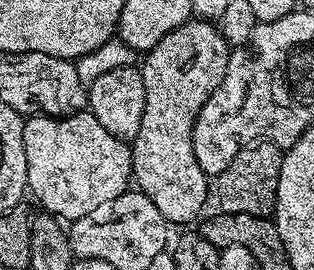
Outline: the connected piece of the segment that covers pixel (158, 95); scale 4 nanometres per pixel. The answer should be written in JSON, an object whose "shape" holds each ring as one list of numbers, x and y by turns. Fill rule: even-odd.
{"shape":[[200,17,189,18,185,24,167,33,157,45,144,52,145,63,142,62,140,68,143,73,143,89,147,89,147,105,143,109,143,125,139,125,139,133,131,140,133,179,136,190,155,201,155,209,163,213,165,222,170,225,191,222,204,209,205,202,208,199,210,202,211,179,203,173,203,169,199,169,199,161,195,161,193,130,199,109,207,105,207,97,211,97,211,93,219,89,223,73,227,73,230,54,231,46,218,28,210,20]]}

